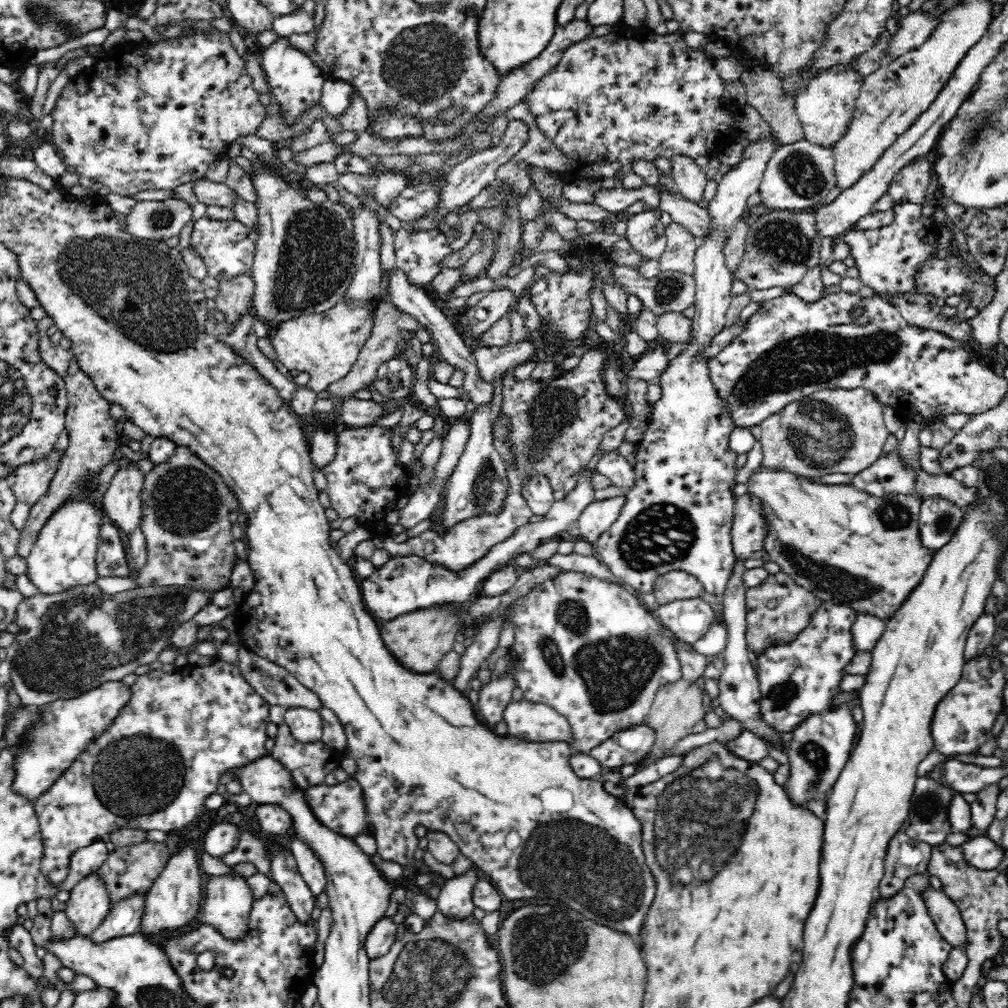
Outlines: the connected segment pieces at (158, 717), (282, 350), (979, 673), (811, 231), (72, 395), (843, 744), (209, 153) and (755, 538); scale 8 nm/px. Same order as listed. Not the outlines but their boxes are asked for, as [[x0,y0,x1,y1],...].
[[33,660,270,886],[269,297,381,393],[931,653,1006,756],[732,208,822,290],[18,356,120,558],[782,702,860,810],[52,30,266,196],[729,495,762,564]]

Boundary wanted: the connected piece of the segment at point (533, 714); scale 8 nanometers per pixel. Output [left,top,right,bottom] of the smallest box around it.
[502,698,571,741]

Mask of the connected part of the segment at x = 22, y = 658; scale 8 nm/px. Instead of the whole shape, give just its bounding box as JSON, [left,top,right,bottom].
[5,583,212,705]

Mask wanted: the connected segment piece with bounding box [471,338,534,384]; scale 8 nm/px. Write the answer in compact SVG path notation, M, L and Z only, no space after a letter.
M530 338L521 343L510 343L505 347L478 347L472 349L475 358L476 379L493 384L533 355Z

